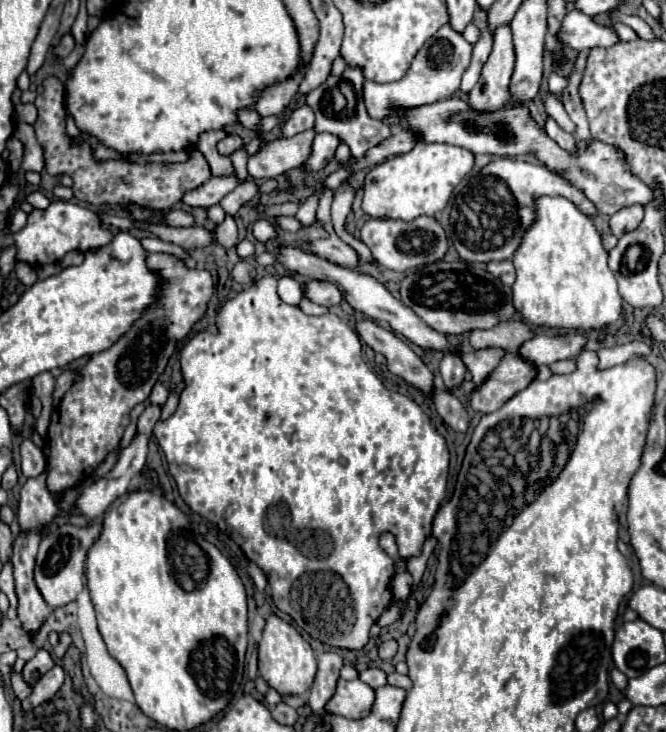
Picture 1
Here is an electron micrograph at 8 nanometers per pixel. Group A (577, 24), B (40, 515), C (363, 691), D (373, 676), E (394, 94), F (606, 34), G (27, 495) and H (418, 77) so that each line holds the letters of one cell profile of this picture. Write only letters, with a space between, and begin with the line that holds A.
A F
B G
C
D
E H

